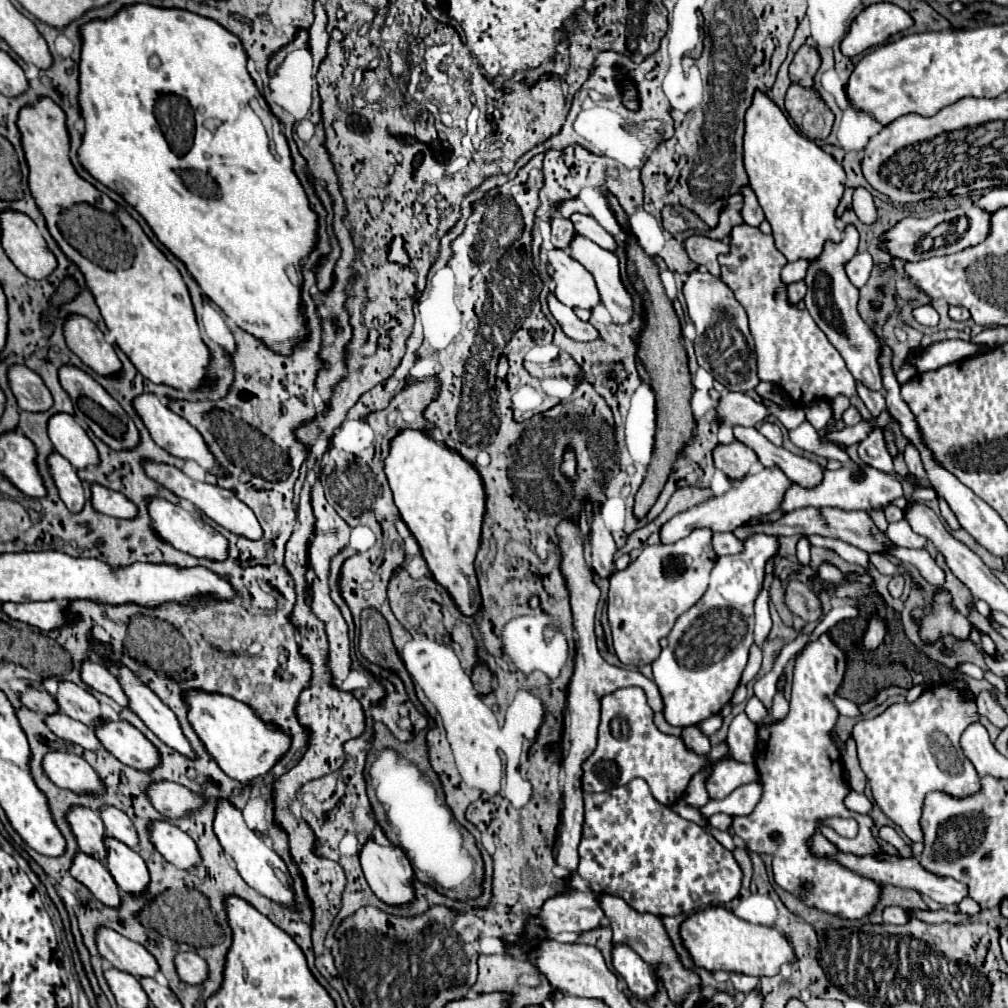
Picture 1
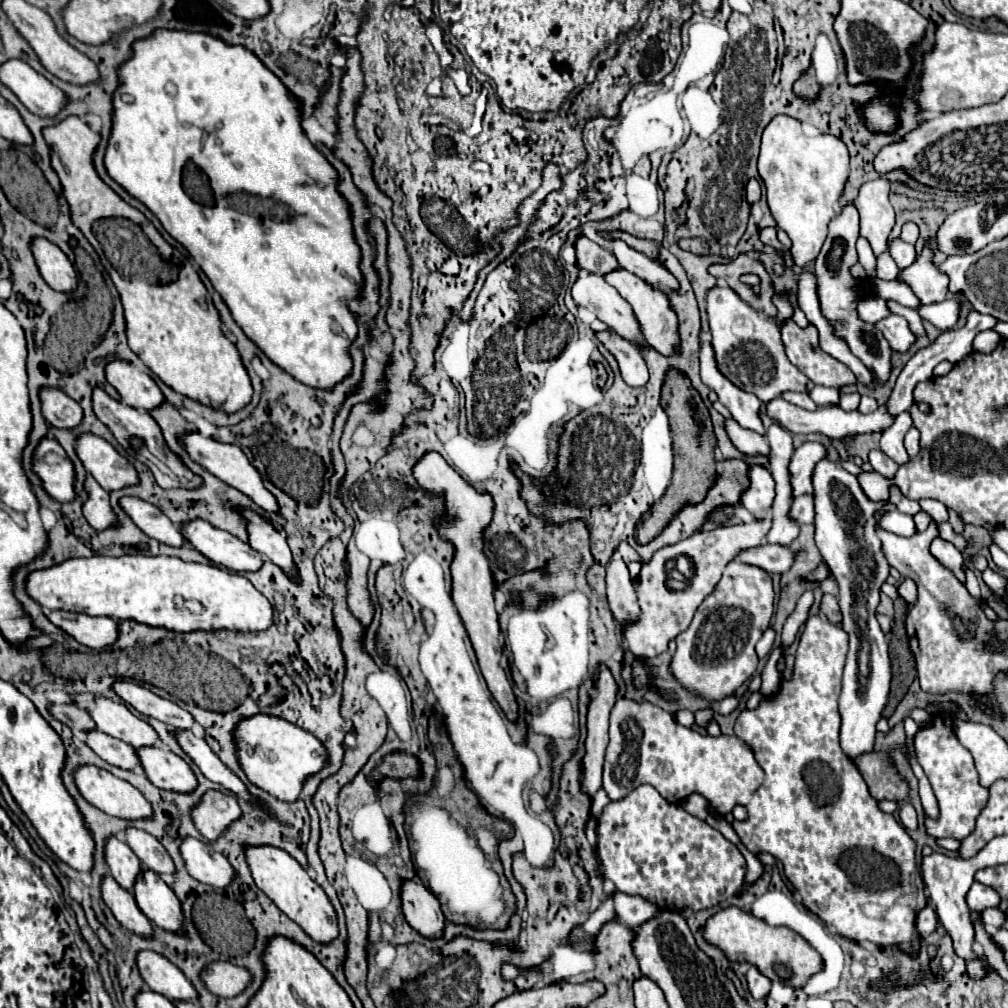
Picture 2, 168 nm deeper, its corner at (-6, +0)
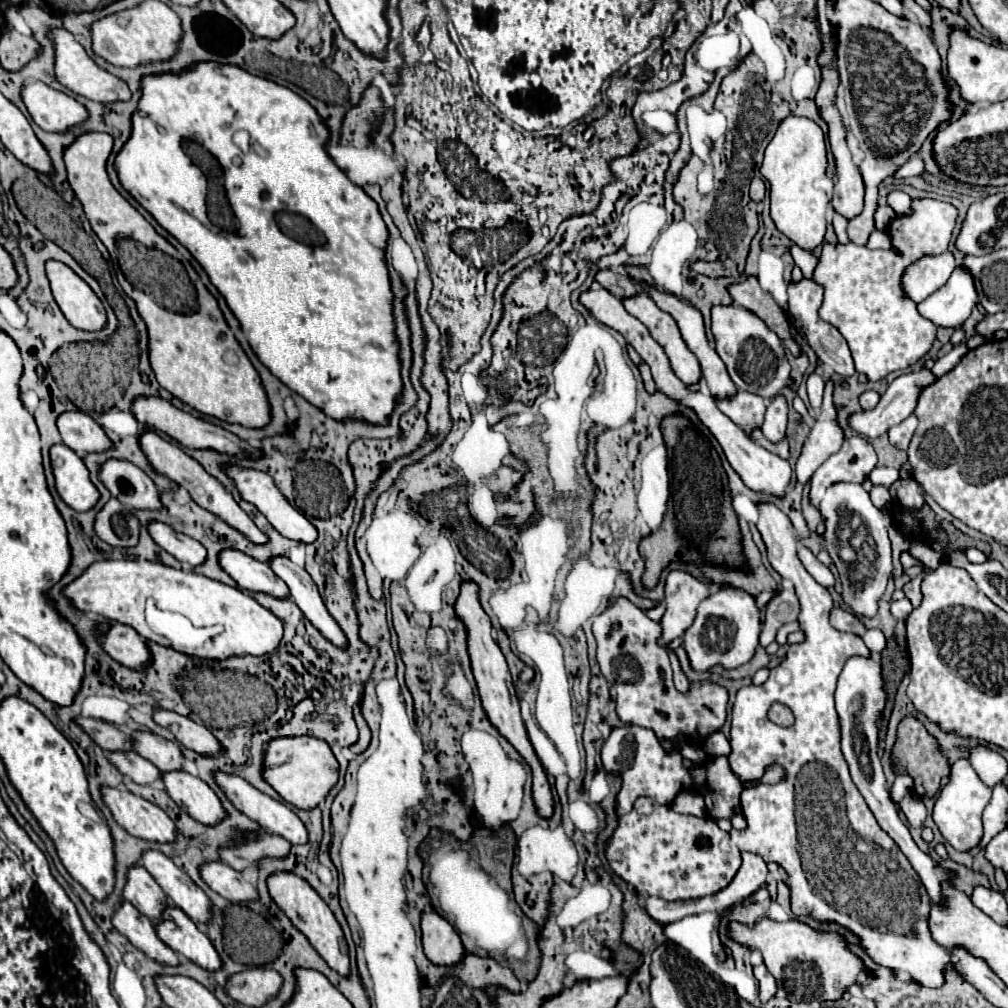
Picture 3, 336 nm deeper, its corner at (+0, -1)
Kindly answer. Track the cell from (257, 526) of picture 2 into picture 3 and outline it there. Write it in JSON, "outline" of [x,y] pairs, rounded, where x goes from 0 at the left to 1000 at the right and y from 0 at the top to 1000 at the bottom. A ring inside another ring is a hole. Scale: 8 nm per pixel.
{"outline":[[[274,553],[268,557],[272,568],[288,582],[288,590],[292,598],[300,604],[300,608],[308,614],[308,618],[333,642],[345,644],[345,634],[335,622],[335,618],[327,612],[315,582],[312,580],[310,572],[296,561],[292,561],[286,553]]]}

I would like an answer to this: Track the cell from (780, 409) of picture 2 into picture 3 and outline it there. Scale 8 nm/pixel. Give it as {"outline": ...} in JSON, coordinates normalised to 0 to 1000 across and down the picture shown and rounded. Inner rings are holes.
{"outline":[[[913,366],[913,368],[907,368],[907,370],[899,370],[899,372],[889,374],[889,376],[881,382],[881,388],[875,392],[875,396],[873,396],[873,400],[871,400],[869,406],[855,408],[855,410],[847,410],[847,412],[843,414],[845,426],[847,426],[851,432],[857,432],[857,434],[861,434],[861,436],[873,434],[873,432],[879,430],[885,422],[897,418],[901,412],[907,410],[915,386],[919,386],[919,384],[925,382],[927,378],[929,378],[929,374],[927,374],[927,370],[925,370],[923,366]]]}

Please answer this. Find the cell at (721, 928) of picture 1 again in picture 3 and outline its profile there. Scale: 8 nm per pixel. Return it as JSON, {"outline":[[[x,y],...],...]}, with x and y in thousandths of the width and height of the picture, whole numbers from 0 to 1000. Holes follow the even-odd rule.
{"outline":[[[756,912],[748,920],[726,916],[724,928],[736,938],[742,938],[744,941],[752,941],[756,945],[762,963],[772,973],[772,981],[788,995],[831,993],[841,983],[841,979],[851,975],[853,965],[865,967],[857,953],[841,941],[839,932],[833,926],[810,924],[792,912],[780,916]]]}

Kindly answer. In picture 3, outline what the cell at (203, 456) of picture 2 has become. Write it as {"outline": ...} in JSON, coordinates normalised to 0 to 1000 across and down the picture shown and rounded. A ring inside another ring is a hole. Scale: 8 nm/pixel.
{"outline":[[[234,461],[226,463],[226,469],[228,469],[228,473],[234,477],[234,483],[236,483],[238,491],[240,491],[246,499],[254,501],[256,507],[270,519],[270,523],[272,523],[280,533],[290,535],[290,537],[298,537],[298,539],[302,539],[302,541],[313,537],[315,527],[312,525],[312,521],[310,521],[296,505],[292,505],[292,503],[284,497],[284,493],[280,493],[278,485],[272,481],[272,477],[270,477],[268,471],[264,471],[264,469],[260,469],[260,467],[254,467],[254,465],[234,463]]]}

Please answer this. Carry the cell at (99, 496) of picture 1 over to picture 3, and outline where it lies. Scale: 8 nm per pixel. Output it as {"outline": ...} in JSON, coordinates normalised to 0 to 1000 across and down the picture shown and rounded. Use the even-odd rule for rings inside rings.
{"outline":[[[149,519],[147,527],[149,527],[151,535],[161,545],[165,545],[169,551],[173,551],[177,557],[188,559],[190,563],[200,561],[204,557],[204,543],[200,539],[196,539],[194,535],[190,535],[183,529],[177,529],[163,519]]]}

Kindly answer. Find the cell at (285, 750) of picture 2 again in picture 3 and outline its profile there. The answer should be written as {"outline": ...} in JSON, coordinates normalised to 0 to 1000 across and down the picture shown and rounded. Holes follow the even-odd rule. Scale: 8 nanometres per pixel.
{"outline":[[[313,731],[272,733],[264,741],[264,775],[296,803],[312,803],[321,797],[325,785],[335,777],[335,759],[327,739]]]}

